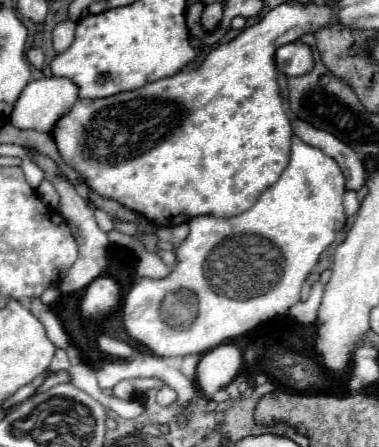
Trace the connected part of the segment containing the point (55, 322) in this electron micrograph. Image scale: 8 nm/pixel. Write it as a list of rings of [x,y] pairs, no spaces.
[[[40,298],[30,300],[30,310],[32,310],[32,314],[44,324],[48,338],[50,338],[58,348],[66,348],[66,346],[70,344],[70,342],[68,342],[68,336],[66,336],[66,332],[64,332],[64,328],[62,328],[62,322],[58,320],[58,316],[56,316],[48,306],[44,306],[44,304],[40,302]]]

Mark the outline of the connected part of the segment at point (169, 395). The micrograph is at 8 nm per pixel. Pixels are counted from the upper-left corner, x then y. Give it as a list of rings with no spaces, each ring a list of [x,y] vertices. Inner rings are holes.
[[[162,386],[162,388],[158,390],[156,402],[158,402],[160,406],[170,406],[170,404],[176,402],[176,392],[174,392],[170,386]]]

